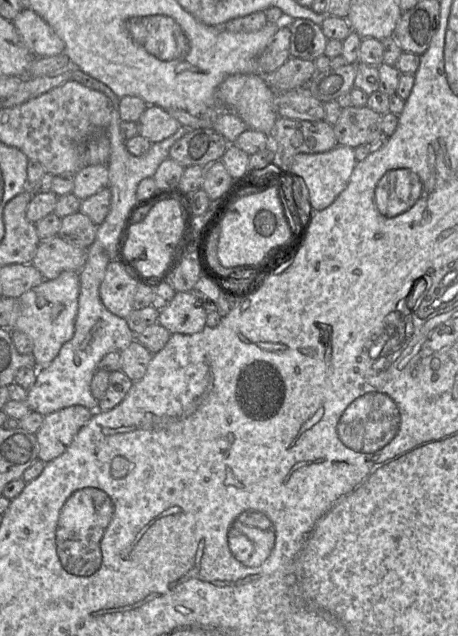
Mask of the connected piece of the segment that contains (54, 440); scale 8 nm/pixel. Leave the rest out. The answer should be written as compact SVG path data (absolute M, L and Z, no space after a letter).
M73 405L44 416L40 429L35 433L38 442L38 459L47 463L63 454L93 413L82 405Z

